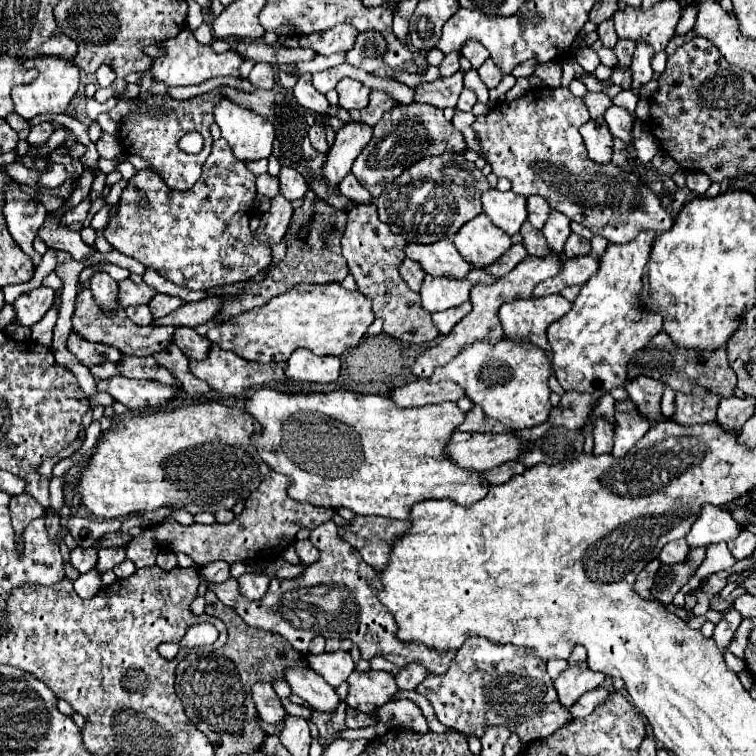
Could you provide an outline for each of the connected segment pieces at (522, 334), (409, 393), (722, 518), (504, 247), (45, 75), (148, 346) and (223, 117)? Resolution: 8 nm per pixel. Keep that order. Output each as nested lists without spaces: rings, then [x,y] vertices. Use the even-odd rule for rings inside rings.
[[[546,295],[504,303],[498,315],[508,339],[528,339],[532,345],[550,351],[546,329],[550,323],[566,315],[570,307],[572,303],[562,295]]]
[[[416,379],[392,393],[392,401],[400,407],[420,407],[428,403],[444,403],[444,401],[458,401],[464,397],[464,389],[454,381],[440,381],[430,383],[426,379]]]
[[[704,505],[686,541],[690,547],[708,547],[712,543],[732,541],[738,537],[740,531],[742,525],[732,519],[730,511],[714,505]]]
[[[480,213],[472,221],[468,221],[468,225],[460,229],[460,233],[456,233],[454,245],[468,263],[484,269],[498,261],[502,253],[508,251],[512,241],[508,233],[504,233],[484,213]]]
[[[32,57],[24,61],[24,67],[34,67],[40,71],[40,75],[30,85],[18,85],[12,89],[14,111],[24,119],[32,119],[40,113],[64,113],[80,85],[80,69],[74,65],[74,61],[64,57]]]
[[[82,289],[82,293],[76,297],[72,325],[74,325],[74,331],[80,333],[82,337],[86,337],[88,341],[106,343],[106,345],[116,347],[120,353],[138,355],[138,357],[148,357],[148,355],[160,353],[160,349],[164,349],[164,345],[168,345],[168,341],[172,341],[172,333],[176,331],[174,325],[170,325],[170,327],[150,327],[150,325],[140,327],[140,325],[128,321],[124,307],[118,307],[114,315],[104,315],[88,289]]]
[[[222,99],[214,109],[216,123],[222,129],[222,137],[232,147],[232,153],[240,161],[256,161],[270,157],[274,143],[274,125],[246,107]]]

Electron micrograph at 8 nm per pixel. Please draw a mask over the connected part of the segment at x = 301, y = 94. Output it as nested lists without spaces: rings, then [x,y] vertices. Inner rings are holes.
[[[302,73],[302,75],[298,77],[298,81],[296,81],[292,93],[294,93],[296,101],[298,101],[304,109],[308,109],[308,111],[312,111],[312,113],[316,113],[316,115],[326,115],[326,113],[330,111],[328,99],[314,89],[314,85],[312,85],[312,75],[310,75],[310,73]]]

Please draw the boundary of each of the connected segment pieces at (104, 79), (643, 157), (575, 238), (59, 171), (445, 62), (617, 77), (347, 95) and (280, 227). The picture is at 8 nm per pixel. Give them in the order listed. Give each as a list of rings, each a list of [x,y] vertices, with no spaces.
[[[101,65],[96,71],[95,77],[100,87],[108,87],[116,79],[116,74],[108,65]]]
[[[644,133],[640,139],[634,141],[634,147],[638,151],[638,161],[642,165],[650,165],[650,161],[654,159],[654,155],[660,151],[658,141],[652,137],[652,133]]]
[[[570,235],[566,245],[564,245],[564,257],[578,257],[578,255],[590,255],[592,253],[592,247],[590,247],[590,241],[580,237],[580,235]]]
[[[52,165],[46,173],[40,175],[38,179],[38,185],[44,187],[44,189],[52,189],[52,187],[60,187],[66,179],[66,169],[64,165]]]
[[[448,53],[448,55],[444,55],[444,59],[440,63],[442,77],[454,75],[456,71],[460,71],[460,53]]]
[[[614,67],[608,81],[614,83],[614,85],[620,85],[622,89],[630,89],[630,83],[632,83],[632,71],[630,71],[630,67],[626,67],[626,69]]]
[[[344,77],[336,85],[336,93],[338,93],[338,105],[346,111],[360,111],[368,107],[370,89],[364,87],[360,81]]]
[[[276,195],[272,197],[272,205],[270,209],[262,215],[260,219],[260,227],[258,231],[254,233],[254,237],[258,241],[264,241],[264,243],[270,243],[270,241],[282,241],[286,229],[288,229],[288,223],[292,219],[292,205],[282,197],[282,195]]]

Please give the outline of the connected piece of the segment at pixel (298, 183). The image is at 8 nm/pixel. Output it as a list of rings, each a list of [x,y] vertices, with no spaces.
[[[282,167],[278,179],[280,179],[280,193],[282,193],[288,201],[300,199],[300,197],[304,197],[304,193],[308,191],[308,185],[306,185],[304,177],[302,177],[300,173],[296,173],[296,169]]]

